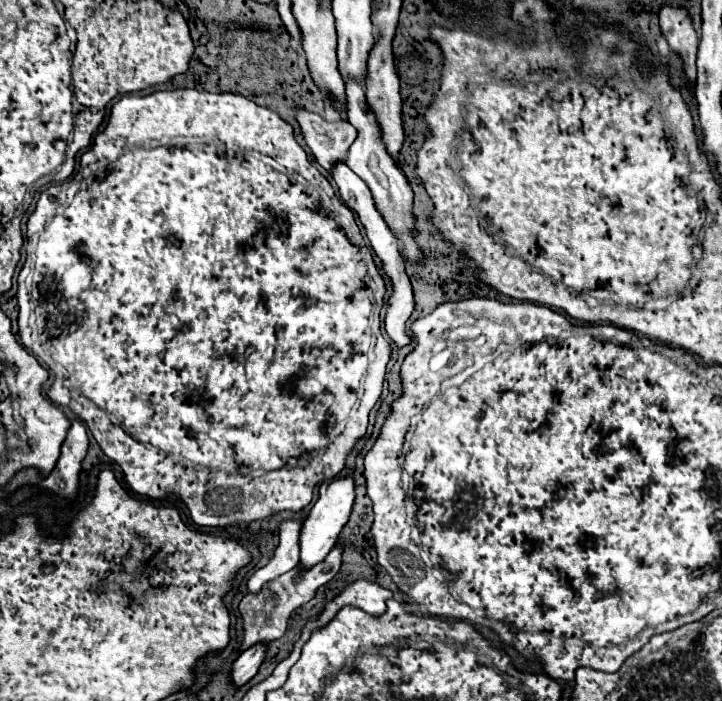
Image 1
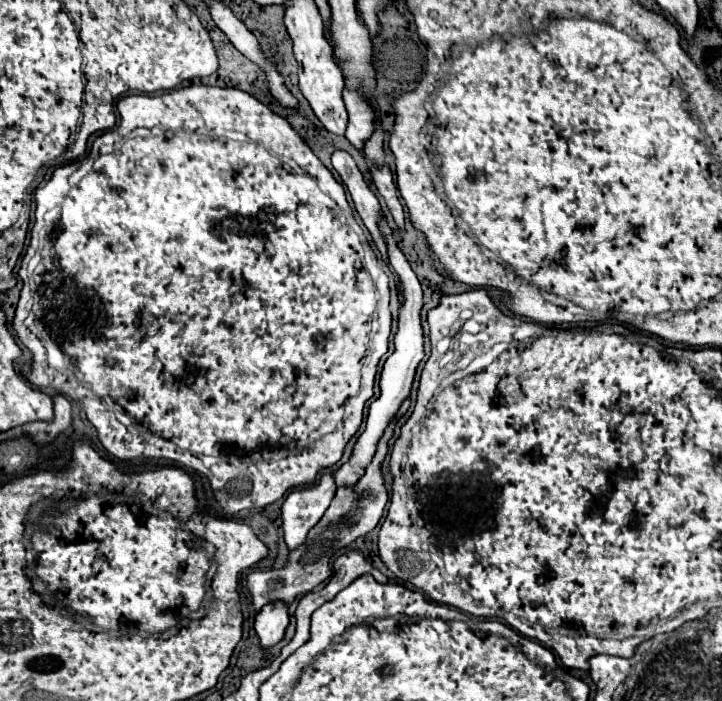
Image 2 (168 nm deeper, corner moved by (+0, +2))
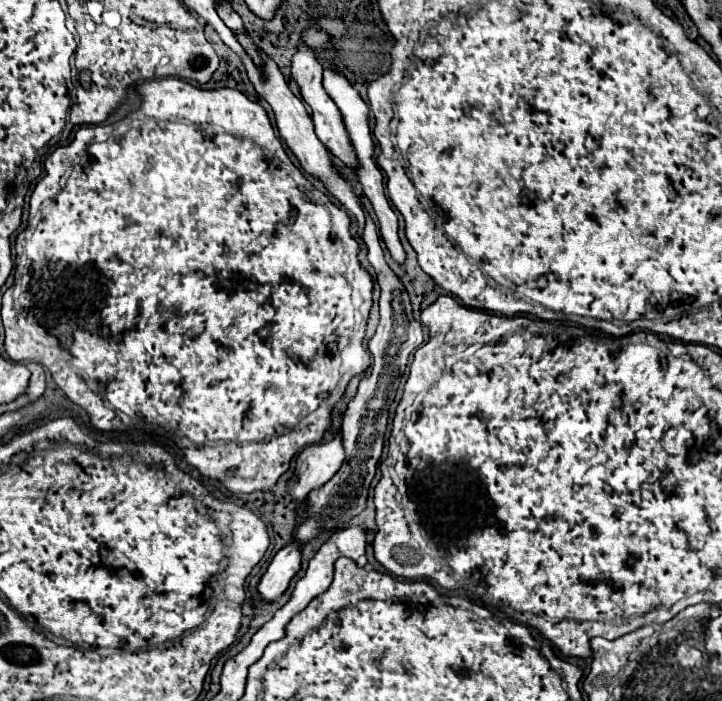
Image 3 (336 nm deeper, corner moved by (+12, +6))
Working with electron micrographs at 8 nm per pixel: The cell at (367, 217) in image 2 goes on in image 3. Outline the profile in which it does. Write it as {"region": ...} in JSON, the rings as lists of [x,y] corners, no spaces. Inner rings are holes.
{"region":[[[364,210],[366,214],[366,224],[364,224],[364,242],[368,246],[368,260],[374,268],[376,274],[376,282],[382,288],[382,296],[380,296],[380,326],[376,330],[376,334],[370,338],[368,342],[368,350],[372,354],[372,366],[370,366],[370,374],[366,378],[360,380],[356,398],[348,404],[346,416],[344,416],[344,426],[342,426],[342,446],[346,452],[346,458],[340,466],[340,470],[334,474],[334,478],[330,482],[326,482],[320,490],[314,490],[308,498],[308,508],[300,514],[302,522],[294,528],[294,538],[304,546],[310,540],[314,540],[320,534],[334,534],[338,528],[348,526],[352,518],[356,518],[358,514],[362,514],[366,510],[366,500],[368,500],[368,490],[370,490],[370,482],[376,476],[376,468],[380,466],[380,456],[382,456],[382,448],[384,448],[384,434],[386,434],[386,424],[388,424],[388,412],[390,412],[390,404],[396,398],[396,390],[400,386],[402,374],[406,370],[406,362],[410,352],[414,352],[416,348],[420,348],[424,344],[424,334],[422,334],[422,326],[414,320],[412,316],[412,306],[410,306],[410,298],[408,292],[400,280],[400,276],[394,274],[394,270],[386,264],[384,258],[384,250],[380,246],[380,238],[378,238],[378,230],[374,226],[372,216],[368,214],[368,210]]]}

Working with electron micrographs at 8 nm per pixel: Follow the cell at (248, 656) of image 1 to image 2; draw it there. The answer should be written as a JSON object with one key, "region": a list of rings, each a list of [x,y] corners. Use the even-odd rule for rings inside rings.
{"region":[[[270,602],[262,606],[254,622],[254,630],[264,648],[280,642],[286,626],[288,626],[288,604],[284,602]]]}

